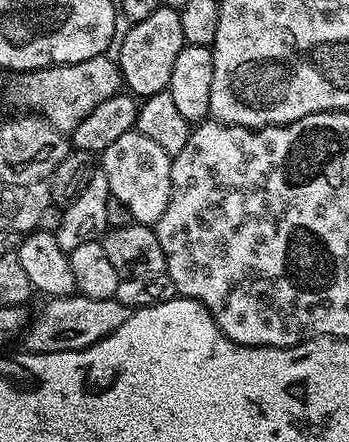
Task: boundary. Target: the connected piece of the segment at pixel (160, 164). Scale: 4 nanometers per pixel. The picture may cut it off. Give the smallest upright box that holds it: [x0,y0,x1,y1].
[99,131,173,225]

